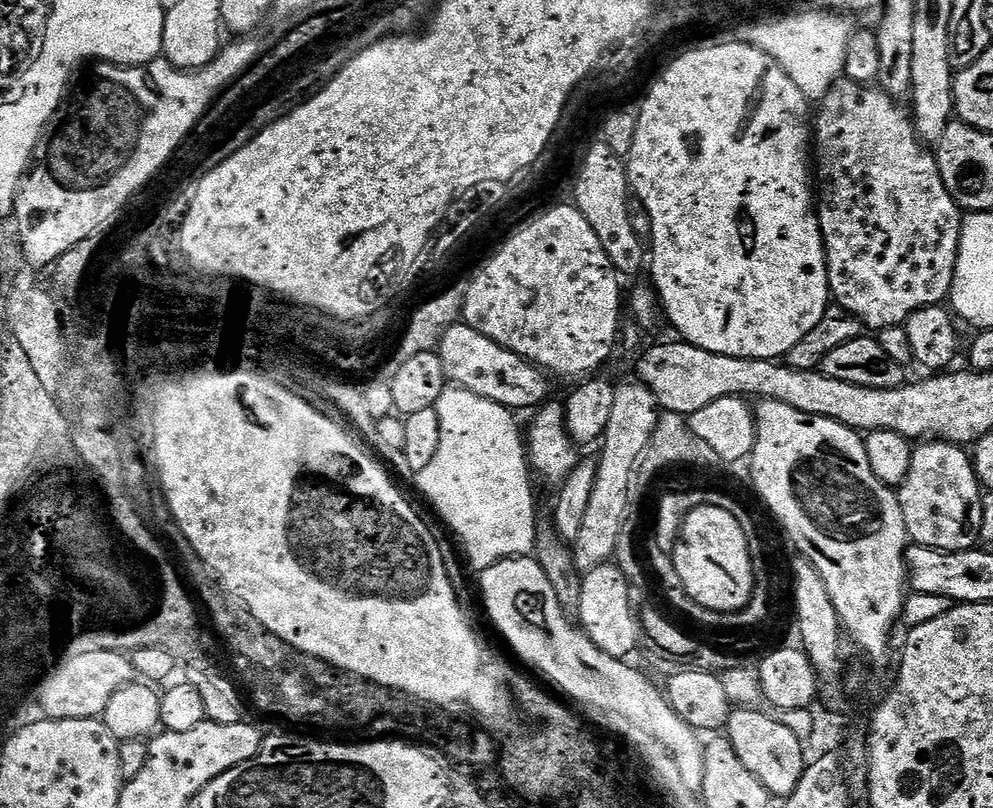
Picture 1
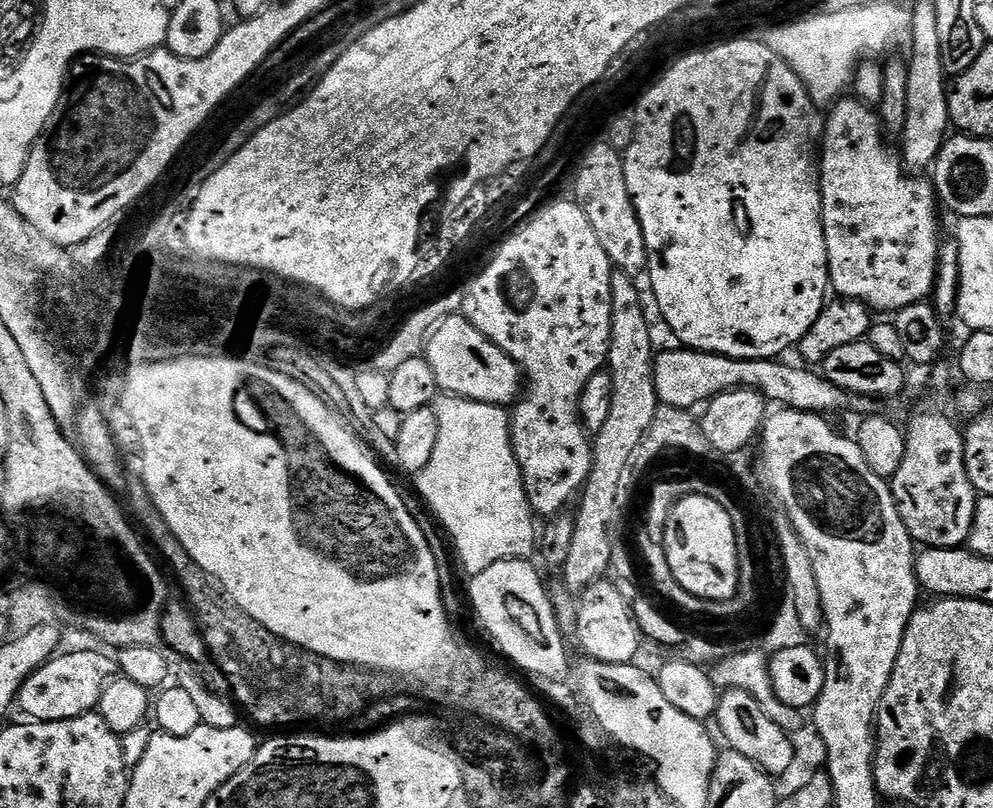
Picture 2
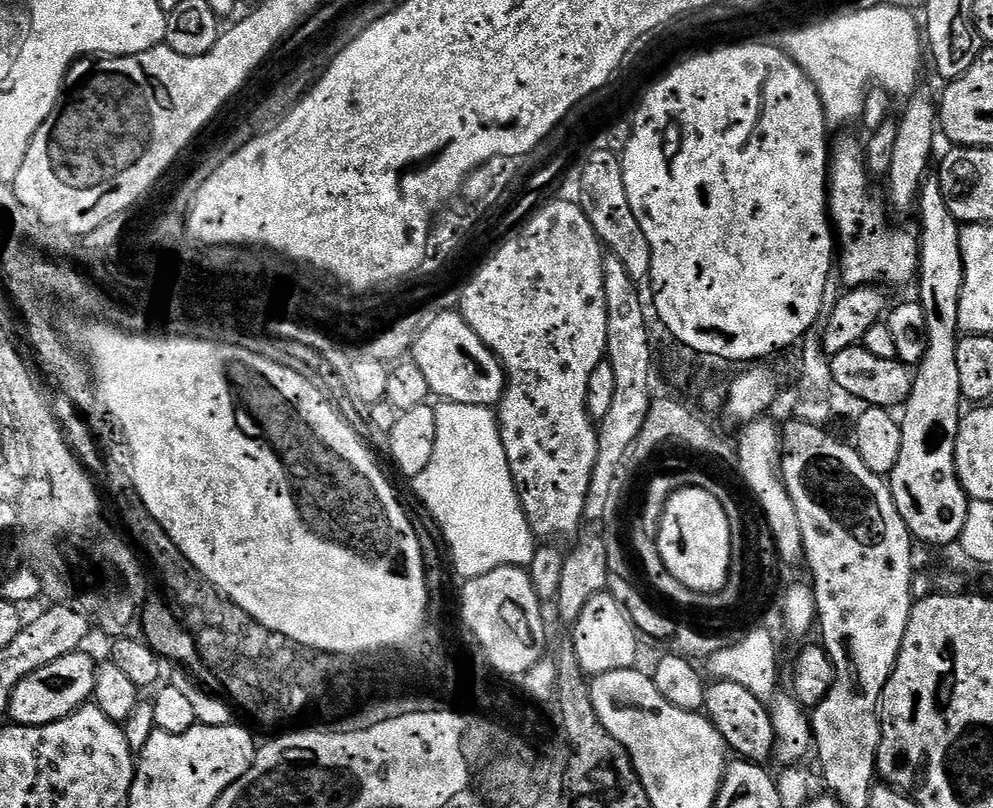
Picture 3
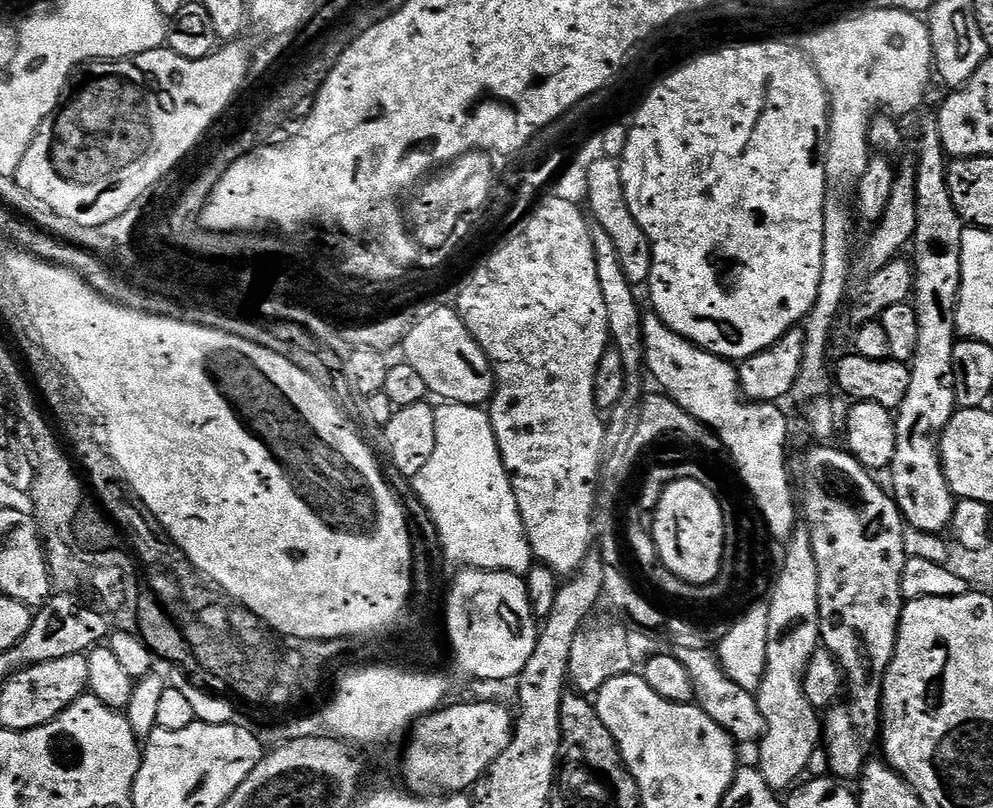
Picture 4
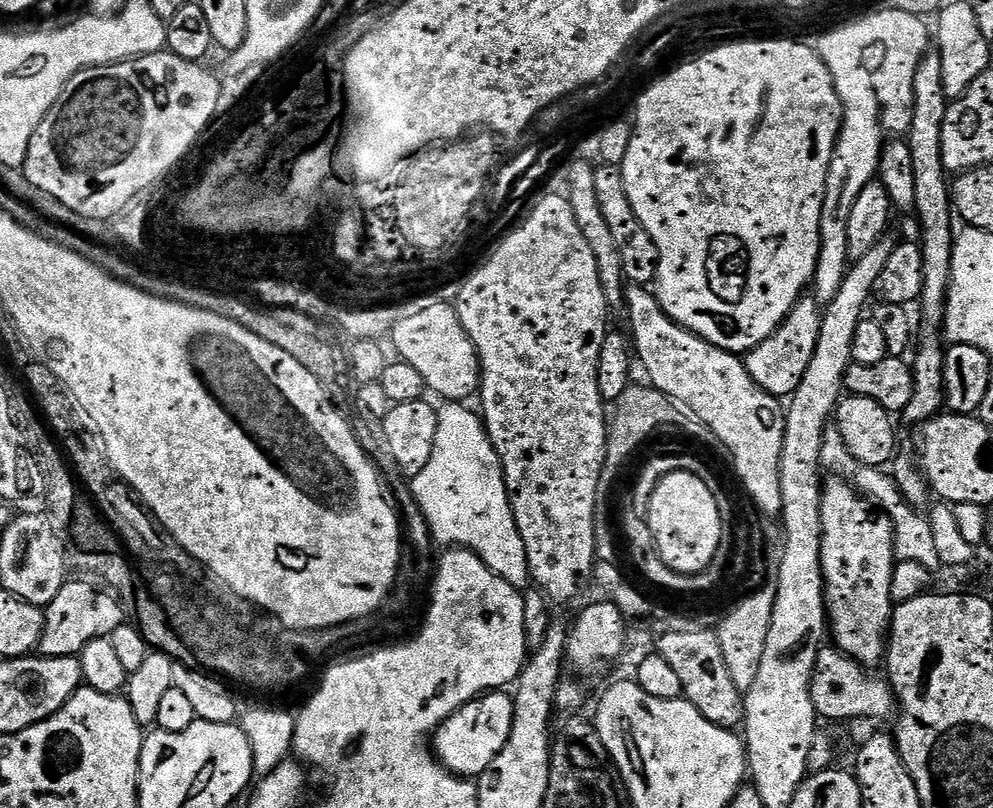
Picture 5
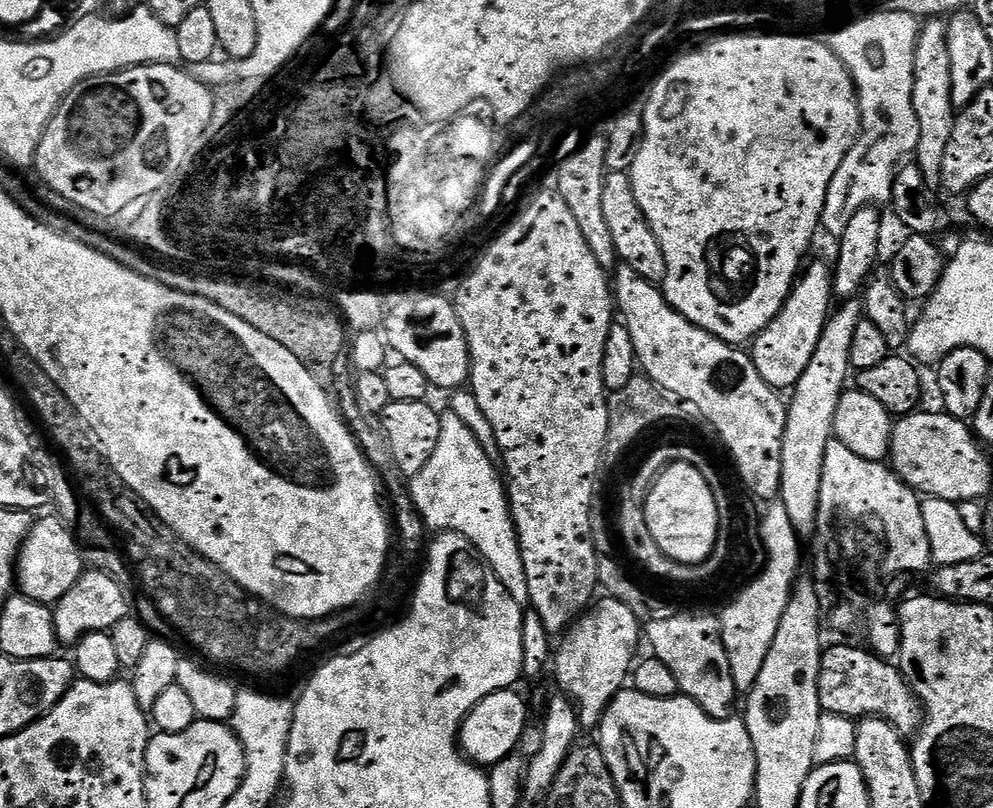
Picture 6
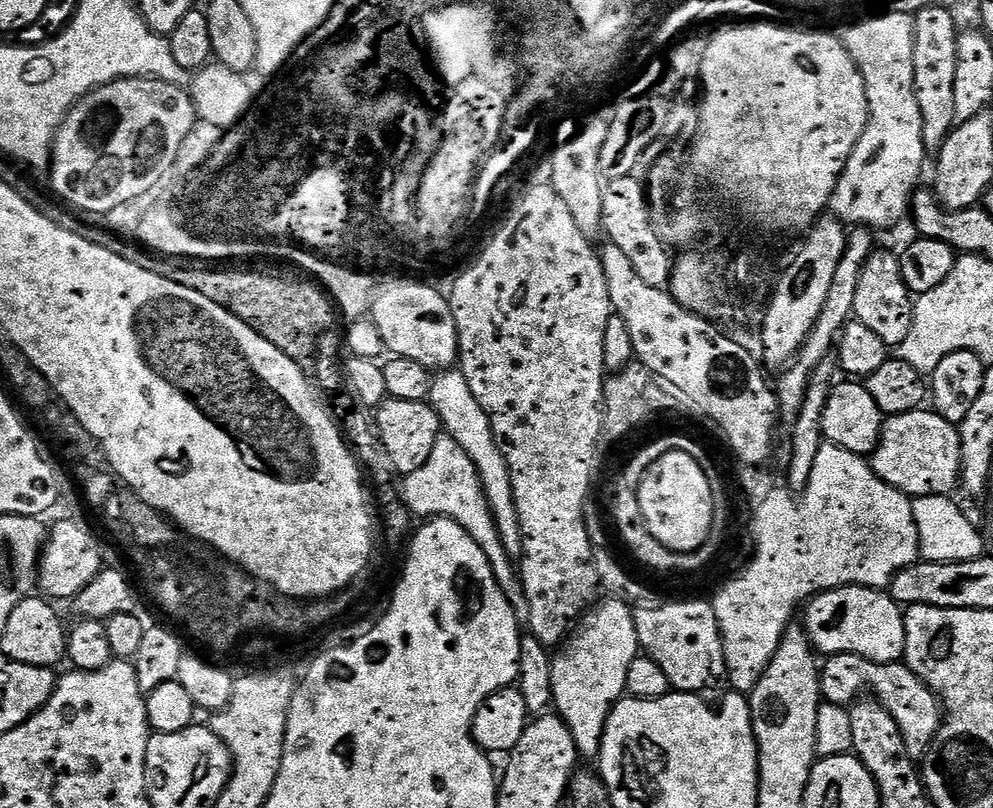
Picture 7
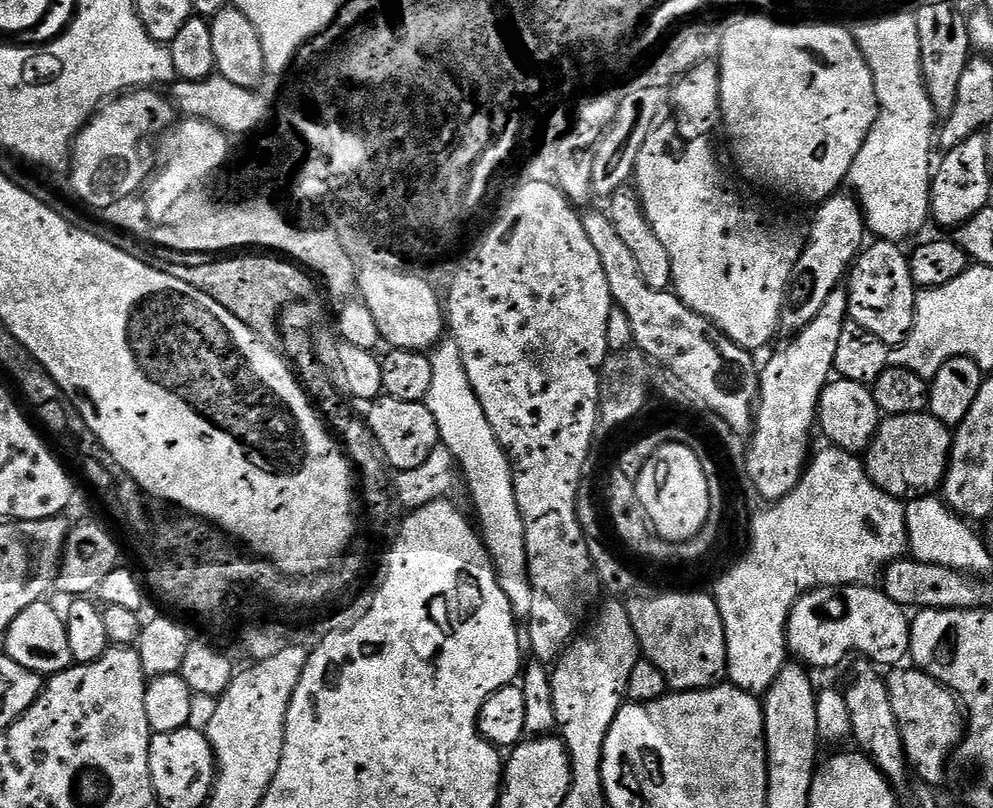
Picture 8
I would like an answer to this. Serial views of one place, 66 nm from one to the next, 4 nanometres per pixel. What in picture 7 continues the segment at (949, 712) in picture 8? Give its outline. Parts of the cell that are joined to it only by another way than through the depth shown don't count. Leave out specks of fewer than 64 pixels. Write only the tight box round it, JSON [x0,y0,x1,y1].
[820,653,942,762]

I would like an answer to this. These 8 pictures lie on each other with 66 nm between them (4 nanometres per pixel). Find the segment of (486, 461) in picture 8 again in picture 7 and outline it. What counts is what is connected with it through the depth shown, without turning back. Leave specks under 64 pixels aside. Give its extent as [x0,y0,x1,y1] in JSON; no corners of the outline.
[430,370,522,557]

